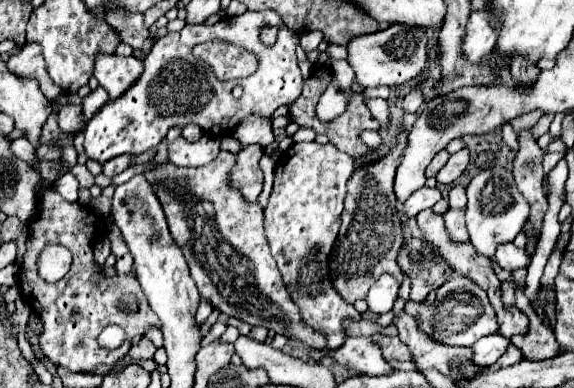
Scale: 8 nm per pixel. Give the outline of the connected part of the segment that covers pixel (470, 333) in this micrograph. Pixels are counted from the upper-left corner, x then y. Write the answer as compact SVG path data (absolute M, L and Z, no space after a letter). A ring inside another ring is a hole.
M450 272L448 280L436 290L436 304L432 308L408 300L404 312L418 318L418 328L422 332L450 346L472 346L482 336L498 332L496 312L492 310L488 302L488 294L484 294L484 288L480 288L476 282L456 272Z

